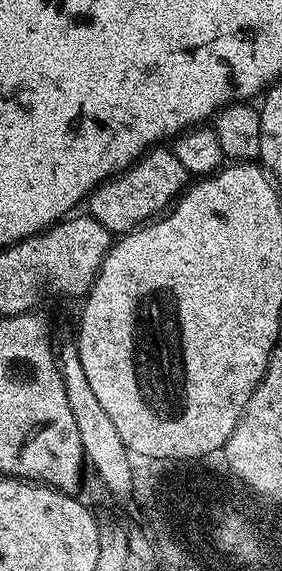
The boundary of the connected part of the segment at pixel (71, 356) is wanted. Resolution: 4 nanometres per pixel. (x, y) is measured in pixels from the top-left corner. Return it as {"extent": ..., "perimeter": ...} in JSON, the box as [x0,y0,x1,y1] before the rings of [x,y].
{"extent":[56,341,135,495],"perimeter":[[[70,341],[56,351],[60,377],[64,381],[64,389],[68,393],[68,405],[72,408],[72,417],[76,421],[76,430],[80,433],[82,453],[87,464],[94,466],[107,489],[114,495],[126,495],[135,490],[135,460],[132,452],[124,445],[120,433],[116,433],[116,425],[112,425],[112,417],[104,413],[104,405],[100,405],[92,385],[88,385],[88,376],[84,373],[84,365],[80,365],[80,353],[77,342]]]}

